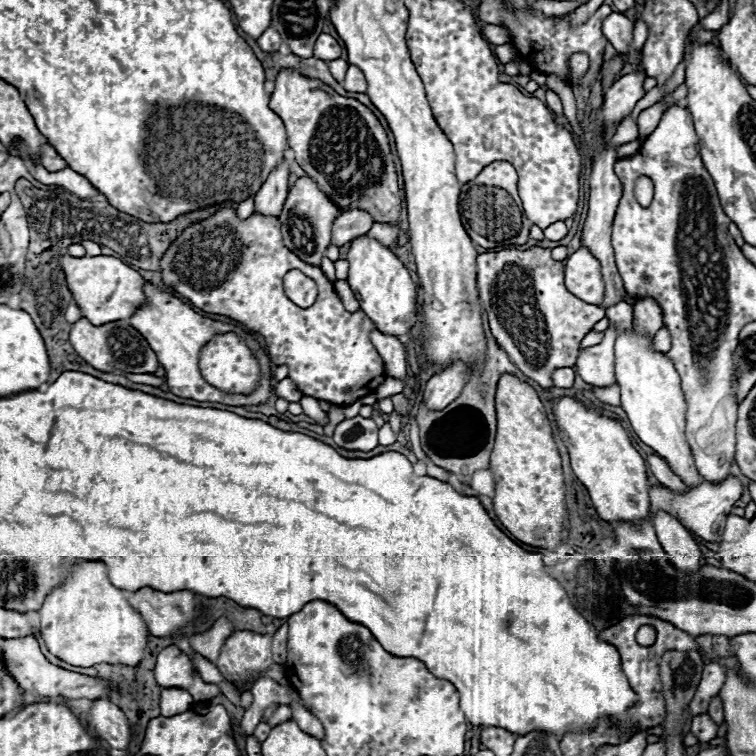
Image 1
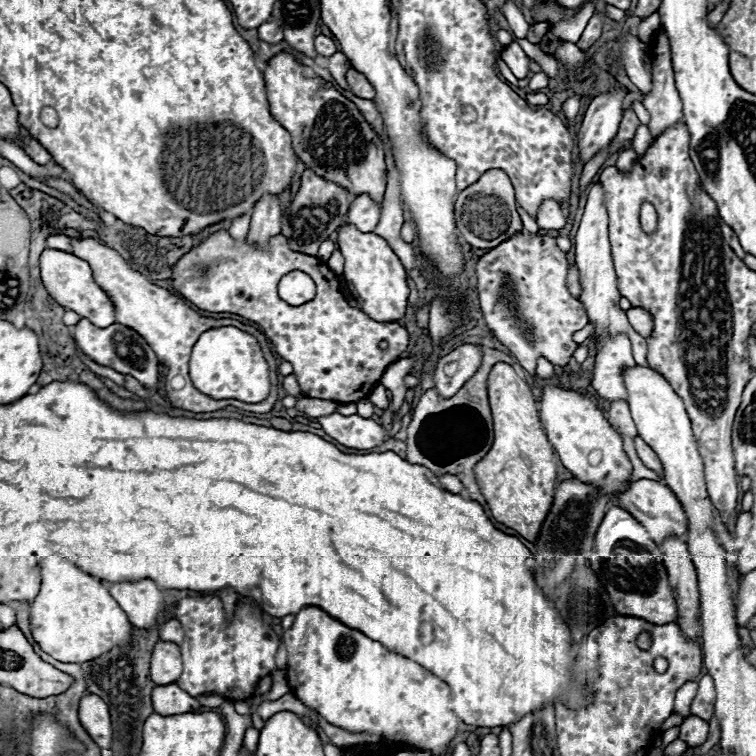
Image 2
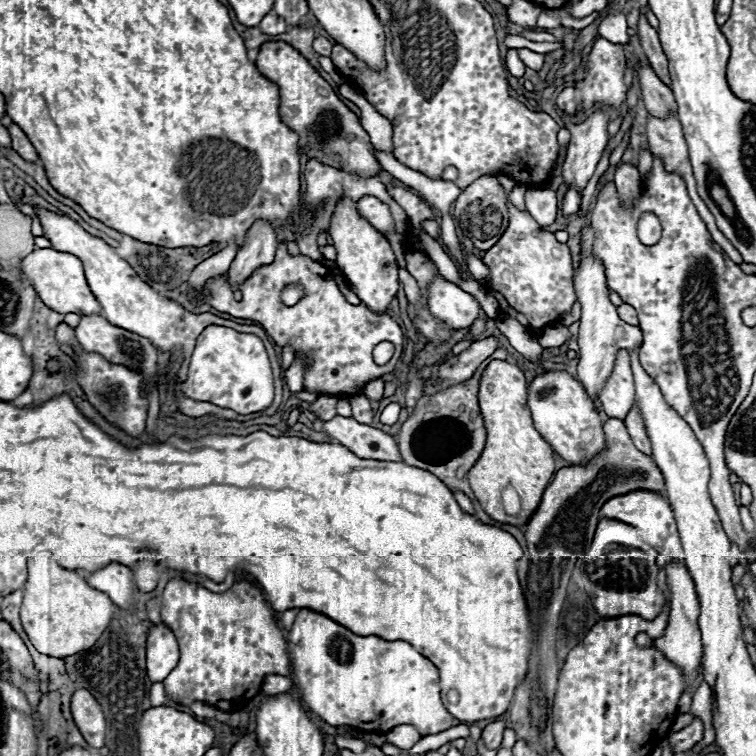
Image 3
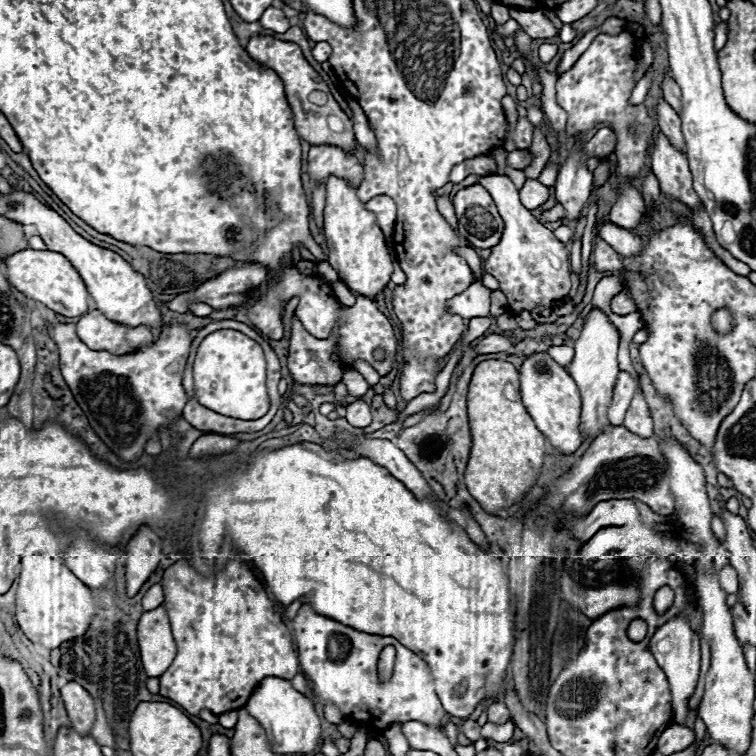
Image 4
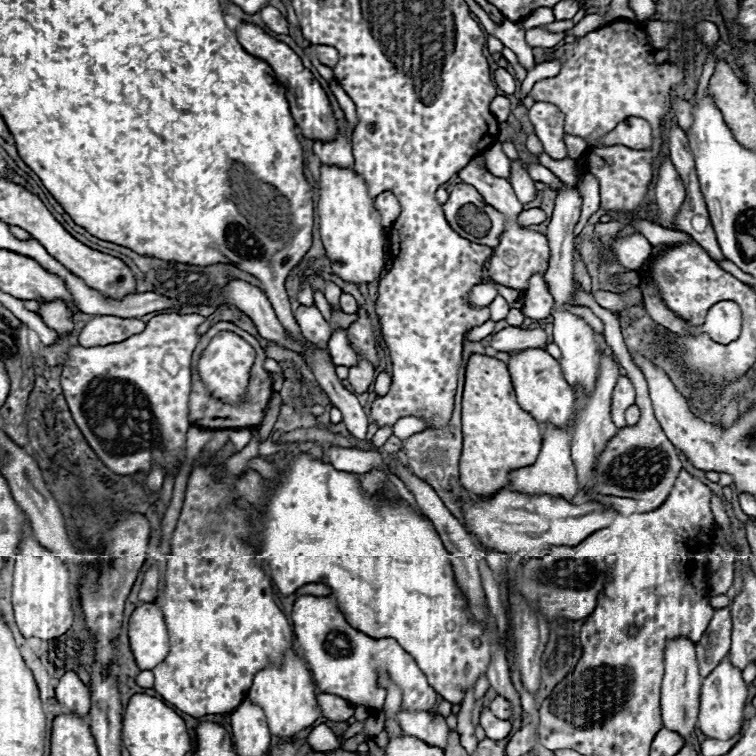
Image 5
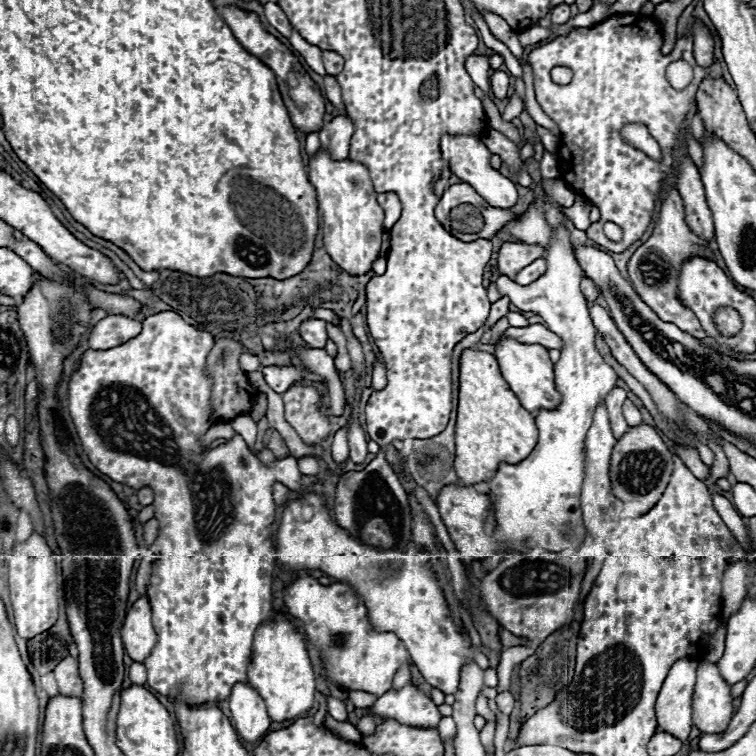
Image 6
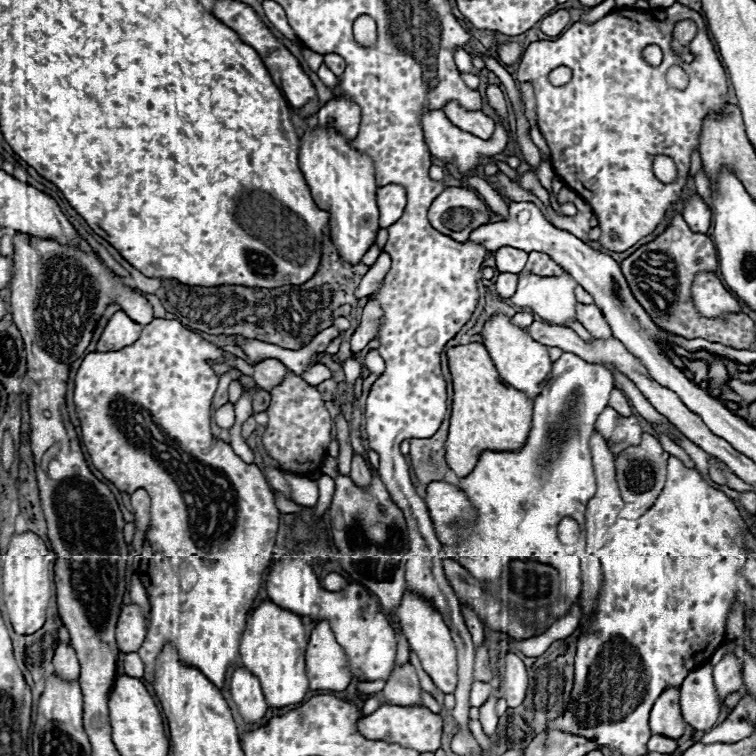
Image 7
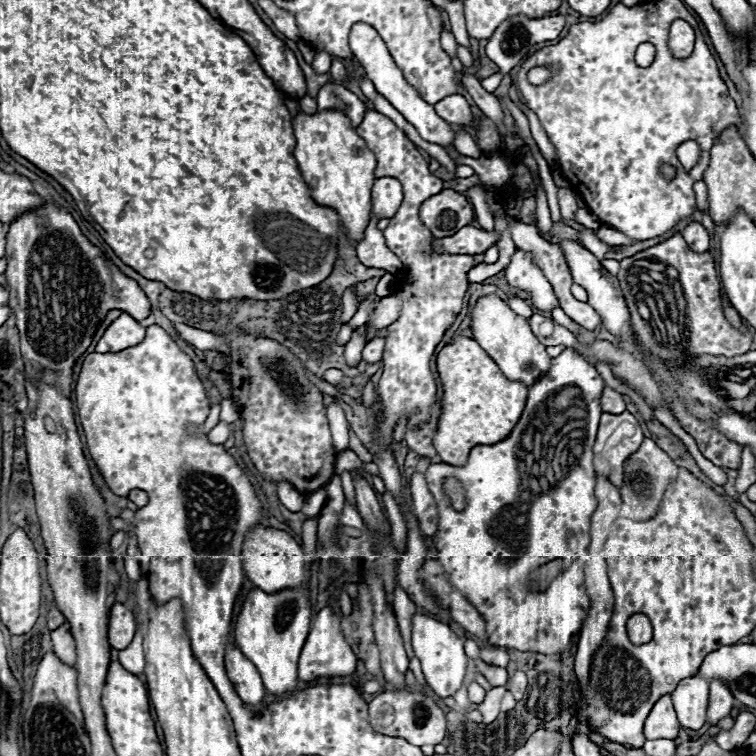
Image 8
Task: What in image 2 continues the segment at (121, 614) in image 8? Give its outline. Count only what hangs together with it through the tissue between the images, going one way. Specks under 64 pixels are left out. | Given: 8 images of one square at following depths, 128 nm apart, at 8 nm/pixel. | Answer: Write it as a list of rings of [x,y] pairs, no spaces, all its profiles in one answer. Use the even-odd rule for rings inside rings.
[[[158,640],[152,650],[152,662],[150,662],[150,678],[164,686],[178,680],[182,672],[182,656],[180,648],[174,642]]]

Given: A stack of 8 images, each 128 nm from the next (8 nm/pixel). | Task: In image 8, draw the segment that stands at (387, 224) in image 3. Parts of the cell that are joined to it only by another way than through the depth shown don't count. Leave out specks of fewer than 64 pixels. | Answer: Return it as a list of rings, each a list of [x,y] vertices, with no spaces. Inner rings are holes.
[[[378,178],[372,186],[372,210],[380,218],[392,218],[402,204],[402,186],[396,178]]]

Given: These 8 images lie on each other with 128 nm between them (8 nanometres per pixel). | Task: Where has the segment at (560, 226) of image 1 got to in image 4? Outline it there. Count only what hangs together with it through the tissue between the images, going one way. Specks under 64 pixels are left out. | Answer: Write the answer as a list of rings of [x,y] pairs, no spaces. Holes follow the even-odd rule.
[[[528,178],[524,182],[524,186],[520,188],[520,200],[528,210],[536,210],[538,206],[542,206],[548,200],[548,188],[544,184],[540,184],[538,180]]]

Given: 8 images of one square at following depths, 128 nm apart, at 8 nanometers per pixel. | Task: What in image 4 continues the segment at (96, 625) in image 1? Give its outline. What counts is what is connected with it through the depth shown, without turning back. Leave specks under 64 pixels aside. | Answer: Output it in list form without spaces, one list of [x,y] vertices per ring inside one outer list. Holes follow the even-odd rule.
[[[24,554],[22,572],[16,590],[16,620],[22,632],[46,648],[58,648],[64,640],[82,636],[96,614],[92,592],[82,584],[60,558],[50,554]]]

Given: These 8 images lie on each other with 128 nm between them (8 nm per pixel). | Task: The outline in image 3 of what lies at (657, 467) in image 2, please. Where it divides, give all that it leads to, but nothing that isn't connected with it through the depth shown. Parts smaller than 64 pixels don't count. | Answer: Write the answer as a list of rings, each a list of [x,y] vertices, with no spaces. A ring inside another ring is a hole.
[[[634,404],[634,406],[630,408],[630,412],[628,412],[626,418],[624,418],[624,424],[626,424],[626,428],[628,428],[628,432],[630,432],[630,436],[632,436],[634,444],[636,444],[636,448],[638,448],[640,452],[644,452],[644,454],[650,454],[650,452],[652,452],[652,450],[650,450],[650,440],[648,440],[646,426],[644,426],[644,420],[642,420],[642,414],[640,414],[638,404]]]

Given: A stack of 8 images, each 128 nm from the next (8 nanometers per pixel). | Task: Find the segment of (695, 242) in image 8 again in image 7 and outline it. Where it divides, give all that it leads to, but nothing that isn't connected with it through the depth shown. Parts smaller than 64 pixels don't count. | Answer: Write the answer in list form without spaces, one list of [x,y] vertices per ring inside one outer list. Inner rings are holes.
[[[698,194],[690,196],[684,204],[684,220],[690,226],[692,232],[700,232],[706,234],[710,228],[710,210],[706,208],[706,204],[700,200]]]

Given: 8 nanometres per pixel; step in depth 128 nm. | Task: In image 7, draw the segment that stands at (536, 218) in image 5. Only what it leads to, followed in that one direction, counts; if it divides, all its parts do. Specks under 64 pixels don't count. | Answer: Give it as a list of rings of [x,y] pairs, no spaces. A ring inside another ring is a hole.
[[[464,186],[446,188],[428,210],[430,224],[456,242],[464,242],[468,238],[468,232],[472,232],[472,228],[478,228],[480,224],[486,224],[488,218],[490,212],[486,204],[470,188]]]

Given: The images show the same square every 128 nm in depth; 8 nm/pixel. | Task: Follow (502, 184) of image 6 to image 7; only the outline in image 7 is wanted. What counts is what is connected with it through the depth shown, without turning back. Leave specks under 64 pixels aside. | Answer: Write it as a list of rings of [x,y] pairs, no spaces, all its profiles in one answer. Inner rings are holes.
[[[422,110],[420,112],[420,126],[424,132],[424,142],[428,144],[432,156],[452,162],[462,174],[474,172],[480,166],[480,162],[478,162],[480,156],[494,156],[494,154],[502,152],[508,142],[508,130],[502,124],[496,124],[496,130],[490,140],[480,140],[480,138],[456,128],[454,124],[450,124],[450,120],[444,116],[442,110]]]

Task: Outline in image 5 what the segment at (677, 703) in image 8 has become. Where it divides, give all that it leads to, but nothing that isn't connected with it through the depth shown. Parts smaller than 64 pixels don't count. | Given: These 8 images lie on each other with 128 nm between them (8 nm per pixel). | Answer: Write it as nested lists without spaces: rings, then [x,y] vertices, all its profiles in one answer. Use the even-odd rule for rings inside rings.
[[[724,658],[702,682],[700,694],[700,716],[698,726],[706,736],[732,738],[742,726],[742,712],[748,698],[748,686],[742,682],[742,672],[732,668],[730,660]]]

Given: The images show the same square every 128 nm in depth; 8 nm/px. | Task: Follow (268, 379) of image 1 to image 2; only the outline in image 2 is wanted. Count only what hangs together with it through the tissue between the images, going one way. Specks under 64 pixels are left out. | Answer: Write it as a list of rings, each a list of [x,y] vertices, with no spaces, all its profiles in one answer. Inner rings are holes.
[[[70,238],[70,244],[72,244],[72,254],[90,264],[96,284],[110,296],[110,300],[114,304],[114,312],[116,312],[116,322],[124,324],[124,326],[132,328],[134,332],[138,332],[140,336],[144,336],[144,340],[156,352],[158,360],[168,366],[166,392],[168,392],[168,398],[170,398],[174,408],[182,408],[182,410],[194,412],[194,414],[214,412],[214,410],[220,410],[220,408],[226,408],[226,406],[234,406],[234,408],[246,410],[246,412],[270,412],[274,408],[274,404],[278,400],[278,364],[276,364],[276,356],[270,350],[268,338],[258,328],[242,324],[242,322],[232,320],[232,318],[204,318],[204,316],[200,316],[196,310],[188,308],[182,298],[178,298],[178,296],[170,294],[168,290],[152,284],[146,276],[132,270],[116,250],[96,242],[92,238],[80,238],[80,240]],[[220,326],[236,326],[236,328],[240,328],[244,332],[250,332],[258,338],[258,342],[260,342],[260,346],[266,354],[266,360],[270,364],[272,392],[270,392],[268,400],[264,400],[260,404],[244,404],[244,402],[238,402],[238,400],[212,400],[210,396],[200,394],[192,386],[190,376],[188,376],[188,360],[190,360],[192,346],[196,344],[196,340],[202,332],[206,332],[210,328],[220,328]]]

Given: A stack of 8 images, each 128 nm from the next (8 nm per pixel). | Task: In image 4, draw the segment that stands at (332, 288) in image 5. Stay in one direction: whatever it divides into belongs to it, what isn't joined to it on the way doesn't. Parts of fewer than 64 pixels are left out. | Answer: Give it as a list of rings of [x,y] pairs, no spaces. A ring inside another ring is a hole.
[[[326,261],[320,262],[317,269],[322,278],[331,285],[339,279],[337,272]]]

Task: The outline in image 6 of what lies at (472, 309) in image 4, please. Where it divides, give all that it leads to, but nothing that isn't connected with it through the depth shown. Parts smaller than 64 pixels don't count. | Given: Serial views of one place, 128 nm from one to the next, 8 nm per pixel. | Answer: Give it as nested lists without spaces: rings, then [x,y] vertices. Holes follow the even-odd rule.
[[[564,226],[554,228],[554,240],[550,244],[546,260],[548,260],[546,274],[528,286],[514,284],[506,276],[500,276],[494,282],[496,288],[500,290],[500,294],[510,296],[510,302],[516,308],[542,316],[546,320],[548,328],[552,328],[552,332],[556,332],[564,340],[564,348],[560,350],[562,352],[560,360],[554,364],[554,382],[556,382],[556,390],[562,394],[562,400],[554,410],[540,408],[536,412],[536,426],[540,430],[536,448],[518,464],[500,462],[494,478],[490,478],[486,482],[486,486],[488,486],[486,494],[492,500],[492,508],[494,508],[494,516],[496,516],[496,530],[494,530],[492,538],[496,542],[504,544],[506,548],[510,548],[512,554],[526,554],[532,548],[544,548],[548,552],[562,552],[562,550],[576,544],[576,536],[580,532],[586,534],[584,524],[582,524],[582,510],[580,510],[580,492],[582,492],[584,476],[586,476],[584,474],[584,438],[586,438],[586,432],[592,424],[592,416],[594,416],[596,406],[600,406],[606,400],[606,396],[610,394],[610,390],[616,386],[616,380],[618,380],[612,366],[606,364],[602,360],[602,356],[598,354],[598,350],[594,348],[596,330],[594,330],[592,320],[588,316],[586,300],[580,292],[580,280],[584,278],[584,274],[582,274],[582,268],[576,264],[576,258],[572,252],[572,242],[570,242]],[[566,528],[572,528],[572,538],[568,538],[568,540],[562,536],[562,532]]]

